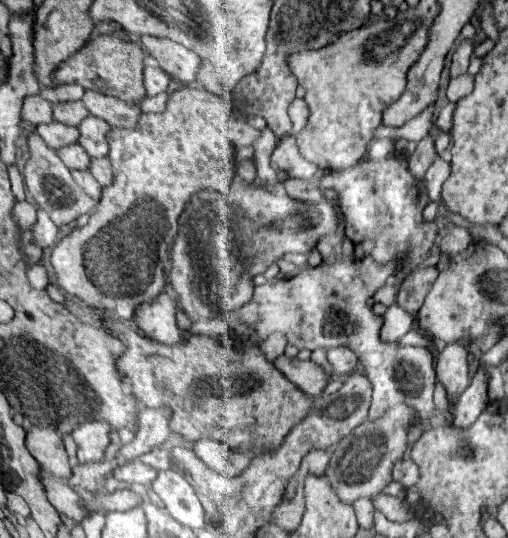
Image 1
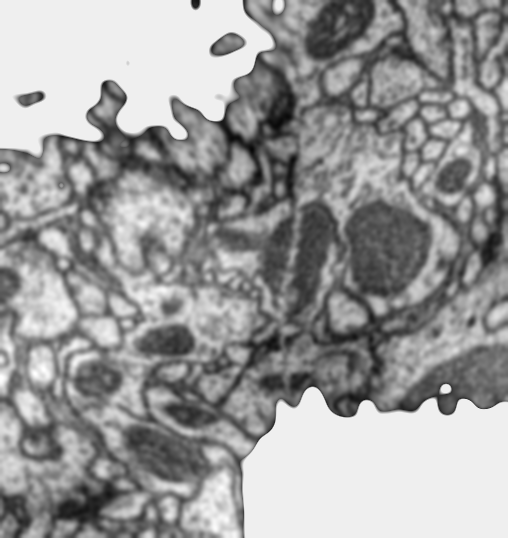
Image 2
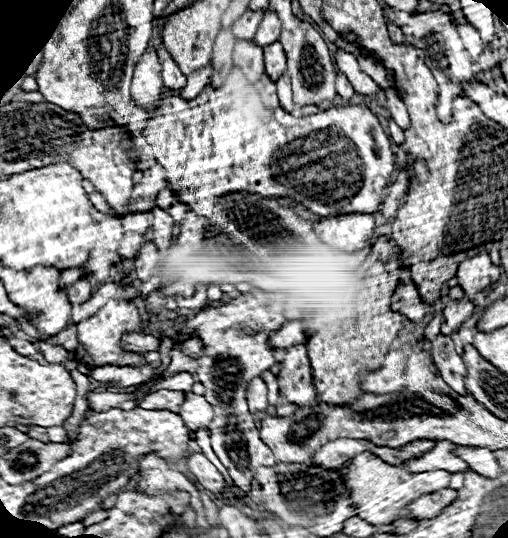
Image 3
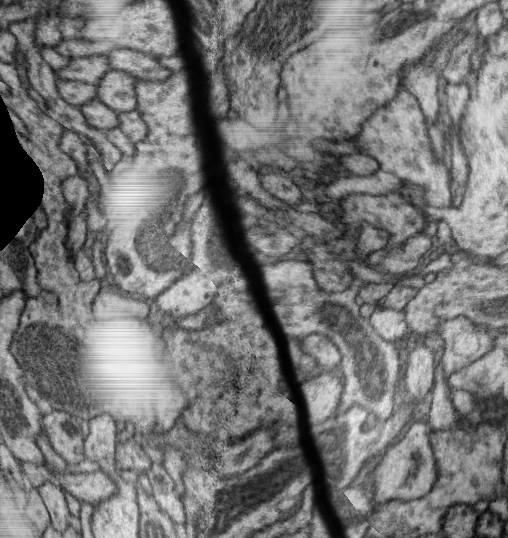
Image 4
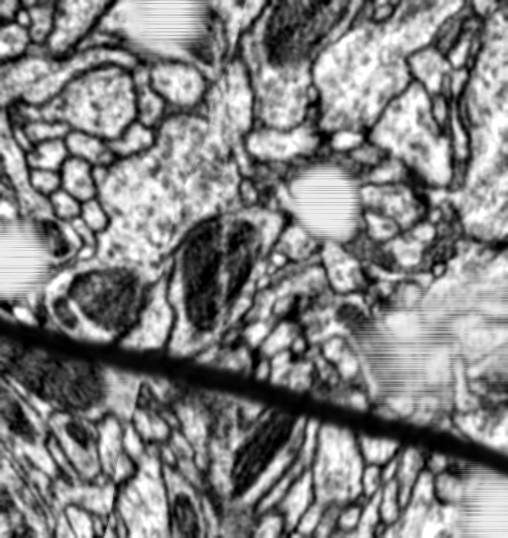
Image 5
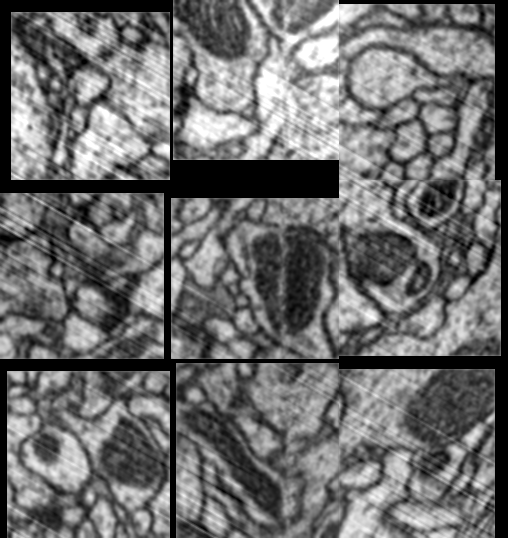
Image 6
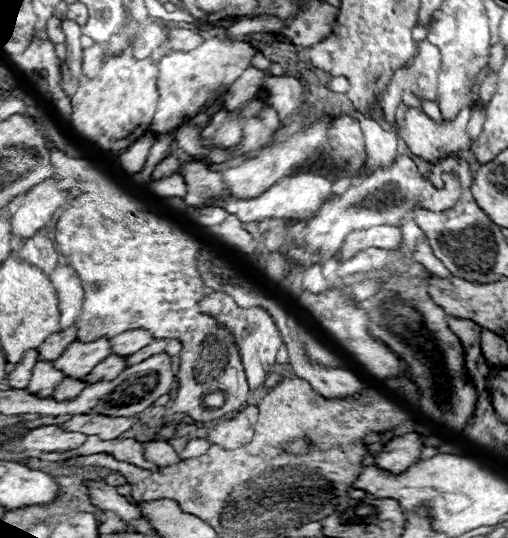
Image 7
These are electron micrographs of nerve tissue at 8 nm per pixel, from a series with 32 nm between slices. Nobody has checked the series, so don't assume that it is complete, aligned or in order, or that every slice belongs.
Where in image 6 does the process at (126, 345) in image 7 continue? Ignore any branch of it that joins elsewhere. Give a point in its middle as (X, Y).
(391, 177)

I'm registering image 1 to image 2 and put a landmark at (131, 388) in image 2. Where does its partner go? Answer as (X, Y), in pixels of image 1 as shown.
(380, 380)

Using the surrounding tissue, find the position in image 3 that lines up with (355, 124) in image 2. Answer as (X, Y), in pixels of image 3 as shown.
(189, 103)

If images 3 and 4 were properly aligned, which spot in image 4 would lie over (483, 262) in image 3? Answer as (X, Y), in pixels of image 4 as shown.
(93, 425)

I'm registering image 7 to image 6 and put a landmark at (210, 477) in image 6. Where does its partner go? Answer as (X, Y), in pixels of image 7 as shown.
(463, 329)

